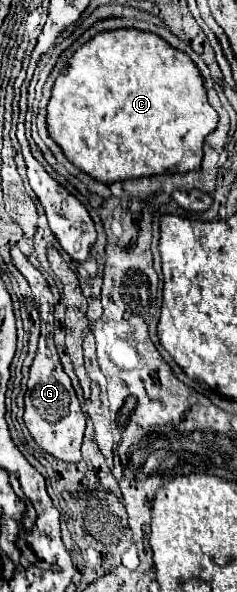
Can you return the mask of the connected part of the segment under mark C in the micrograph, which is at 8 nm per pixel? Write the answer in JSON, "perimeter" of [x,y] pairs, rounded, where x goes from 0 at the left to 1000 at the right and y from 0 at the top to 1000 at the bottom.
{"perimeter":[[[506,47],[506,51],[456,51],[456,54],[405,57],[380,71],[363,71],[354,78],[338,78],[304,91],[304,98],[287,101],[287,115],[236,132],[236,139],[219,145],[219,166],[203,172],[194,209],[203,209],[211,233],[262,250],[262,257],[295,267],[295,274],[312,274],[312,280],[329,280],[338,287],[354,287],[363,294],[380,294],[388,301],[405,301],[422,307],[473,311],[473,307],[506,307],[506,304],[540,304],[540,301],[591,301],[591,297],[844,287],[852,243],[861,243],[861,233],[911,216],[920,193],[878,176],[869,149],[861,149],[861,132],[844,128],[844,118],[827,115],[827,108],[802,101],[793,91],[726,81],[700,68],[684,68],[675,61],[658,61],[641,54],[599,54],[599,51],[565,51],[565,47],[540,47],[540,51]]]}

